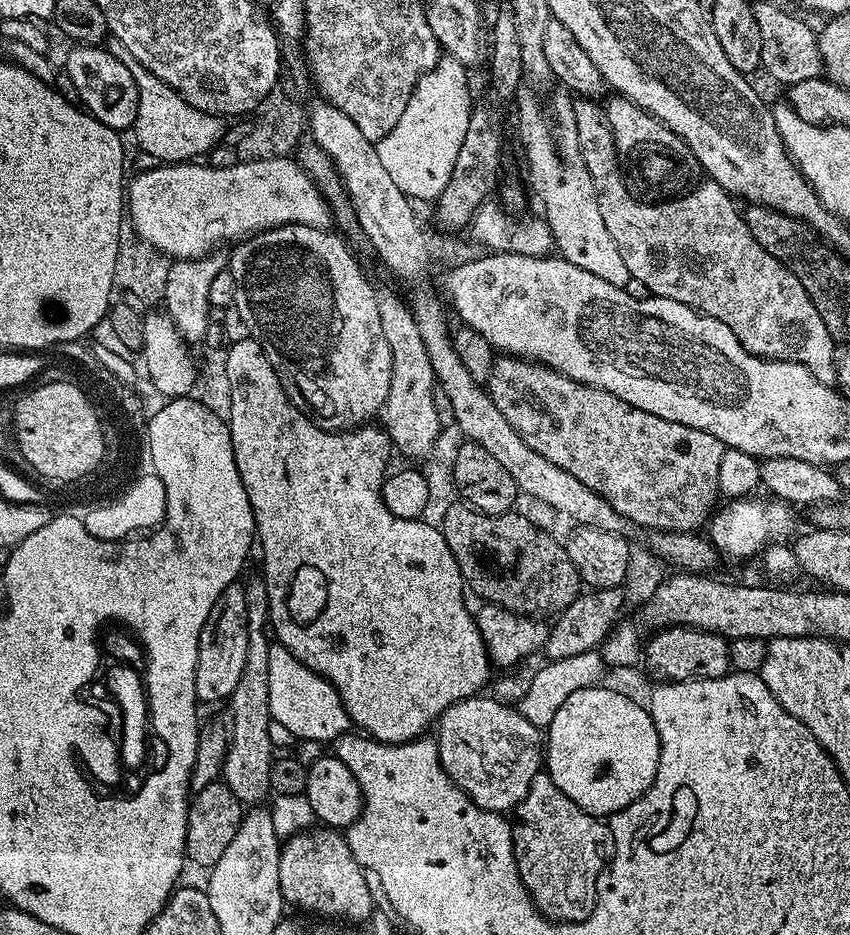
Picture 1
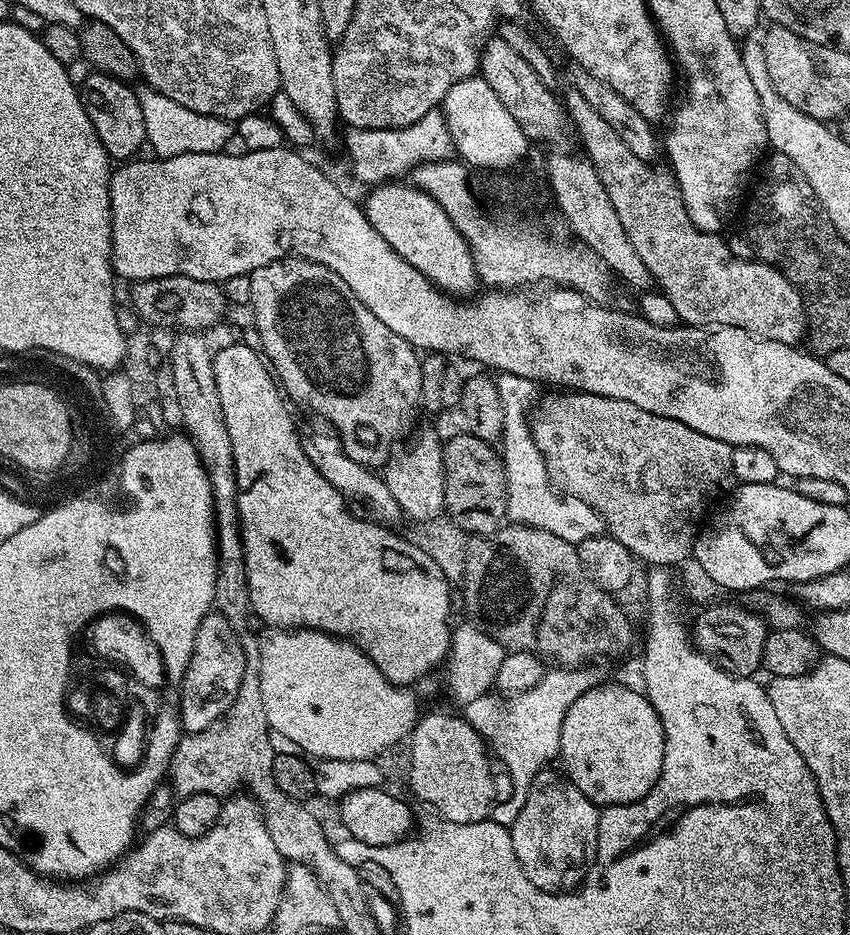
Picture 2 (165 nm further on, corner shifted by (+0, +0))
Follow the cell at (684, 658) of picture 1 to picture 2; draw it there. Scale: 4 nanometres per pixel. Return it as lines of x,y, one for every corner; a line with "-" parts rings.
716,604
696,616
696,621
690,624
690,639
696,649
710,658
722,670
732,676
757,675
762,668
762,650
766,646
769,627
765,620
756,612
735,604

